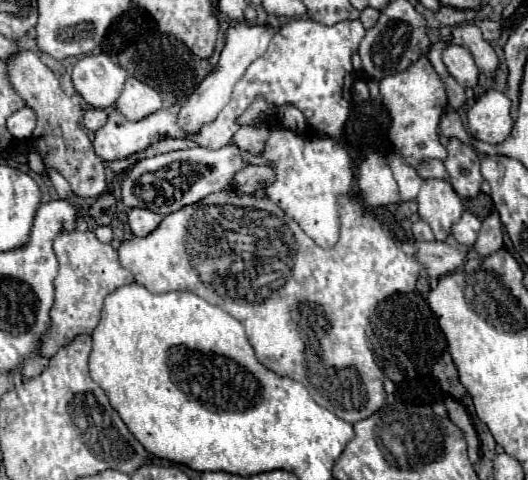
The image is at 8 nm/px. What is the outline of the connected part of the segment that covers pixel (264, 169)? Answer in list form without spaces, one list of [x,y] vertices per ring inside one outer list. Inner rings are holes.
[[[246,166],[234,176],[232,182],[232,186],[242,194],[222,190],[202,198],[202,202],[184,206],[182,210],[164,216],[158,228],[148,236],[134,236],[132,240],[120,244],[120,264],[134,274],[138,284],[146,286],[154,294],[188,290],[204,298],[206,302],[220,306],[238,322],[242,322],[246,336],[256,350],[256,358],[266,368],[304,384],[310,396],[320,406],[334,412],[338,418],[346,422],[364,420],[386,404],[386,392],[382,386],[386,376],[376,366],[374,356],[368,348],[368,322],[370,338],[380,346],[390,348],[390,352],[400,360],[408,378],[412,380],[428,376],[430,368],[446,348],[444,334],[440,332],[424,296],[410,294],[423,266],[414,256],[404,254],[398,244],[388,234],[384,234],[380,222],[362,206],[362,202],[358,202],[350,194],[338,198],[338,242],[332,248],[316,246],[316,242],[306,236],[302,228],[298,228],[298,224],[294,224],[294,220],[286,216],[268,196],[256,196],[256,192],[266,188],[272,178],[274,170],[270,166]]]

